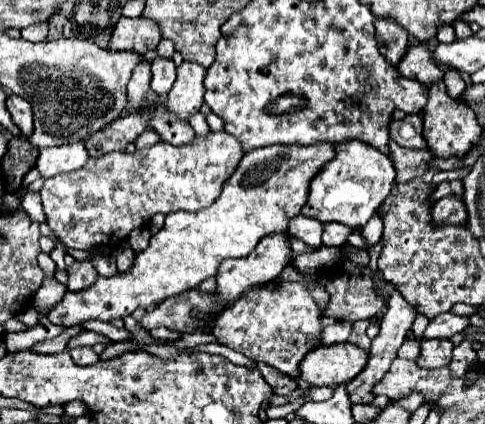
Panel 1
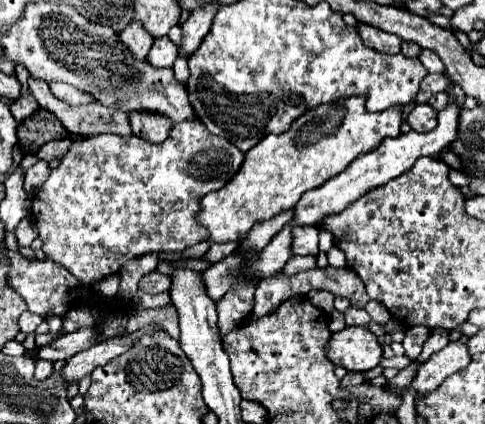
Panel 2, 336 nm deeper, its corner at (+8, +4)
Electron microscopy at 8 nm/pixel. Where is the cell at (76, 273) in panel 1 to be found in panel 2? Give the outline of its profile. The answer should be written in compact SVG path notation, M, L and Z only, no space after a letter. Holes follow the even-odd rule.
M198 120L174 124L170 136L162 144L150 144L138 136L116 134L98 134L76 140L60 166L52 170L50 178L32 196L32 218L44 242L42 250L84 284L118 274L120 268L136 256L150 252L182 252L208 238L208 230L196 222L200 198L226 186L230 178L236 176L242 162L242 150L232 146L226 138L208 134Z

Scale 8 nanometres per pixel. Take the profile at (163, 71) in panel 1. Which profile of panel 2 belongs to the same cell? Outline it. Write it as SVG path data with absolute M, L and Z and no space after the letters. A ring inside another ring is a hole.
M162 36L162 38L154 40L152 50L148 54L148 62L152 66L158 66L158 68L168 68L168 66L174 64L176 56L178 56L176 44L168 36Z

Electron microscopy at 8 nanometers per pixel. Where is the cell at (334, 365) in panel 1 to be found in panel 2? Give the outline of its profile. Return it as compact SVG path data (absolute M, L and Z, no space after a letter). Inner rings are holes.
M346 326L332 334L326 352L334 366L342 366L348 372L366 372L382 360L382 346L378 338L362 326Z

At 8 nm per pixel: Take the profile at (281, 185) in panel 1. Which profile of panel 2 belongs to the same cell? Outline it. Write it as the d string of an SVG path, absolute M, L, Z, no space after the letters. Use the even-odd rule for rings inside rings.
M360 94L308 110L308 114L302 114L284 134L268 134L246 152L240 172L228 186L210 192L200 200L202 212L198 214L198 220L210 232L208 244L244 240L256 222L268 220L280 210L290 210L300 200L300 194L314 190L328 178L344 172L348 164L360 154L368 154L368 150L380 146L384 138L396 138L400 134L400 122L400 106L372 114L366 110L366 98Z

